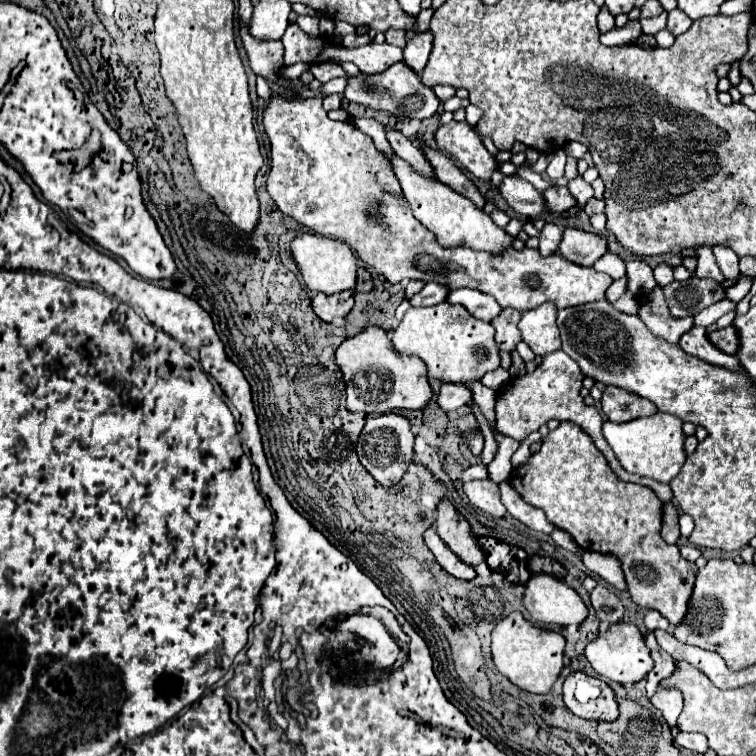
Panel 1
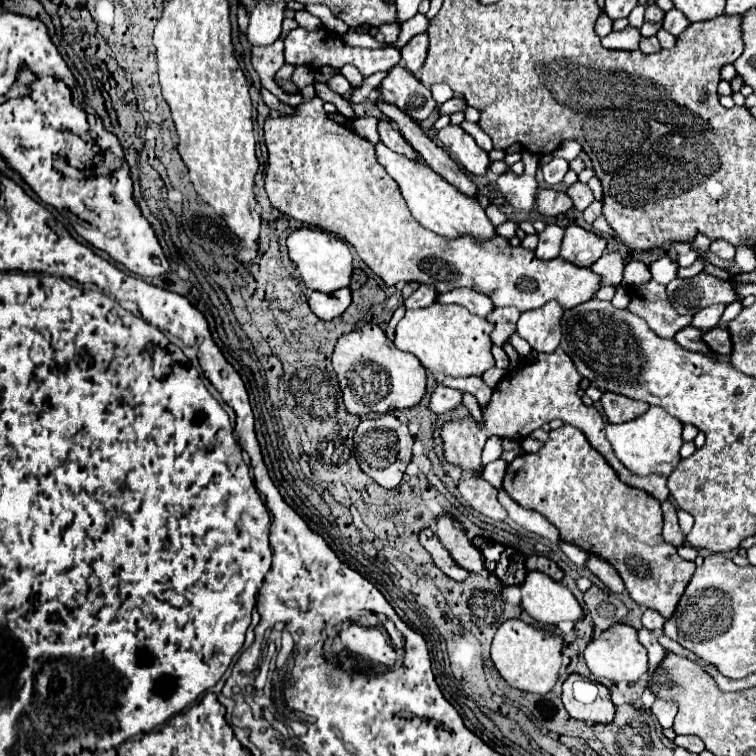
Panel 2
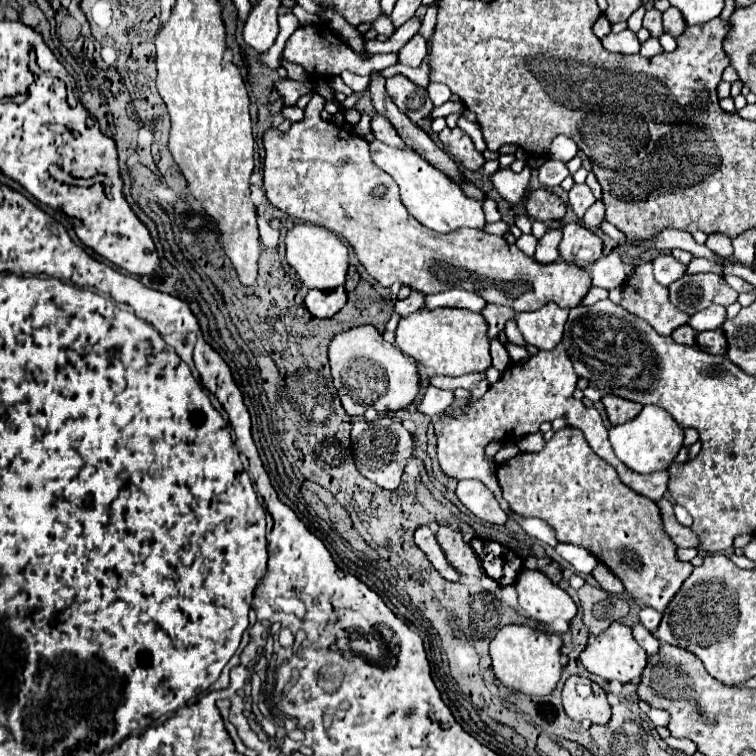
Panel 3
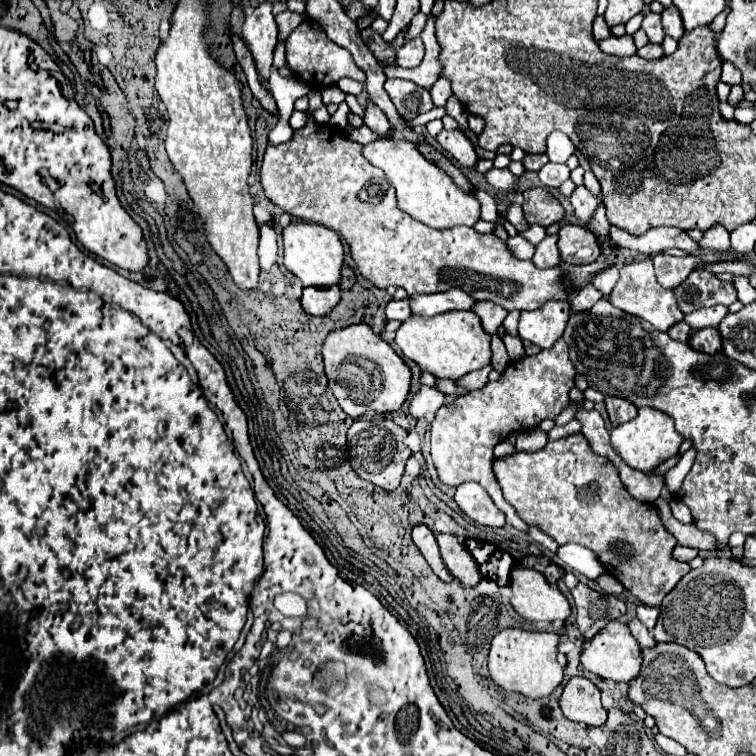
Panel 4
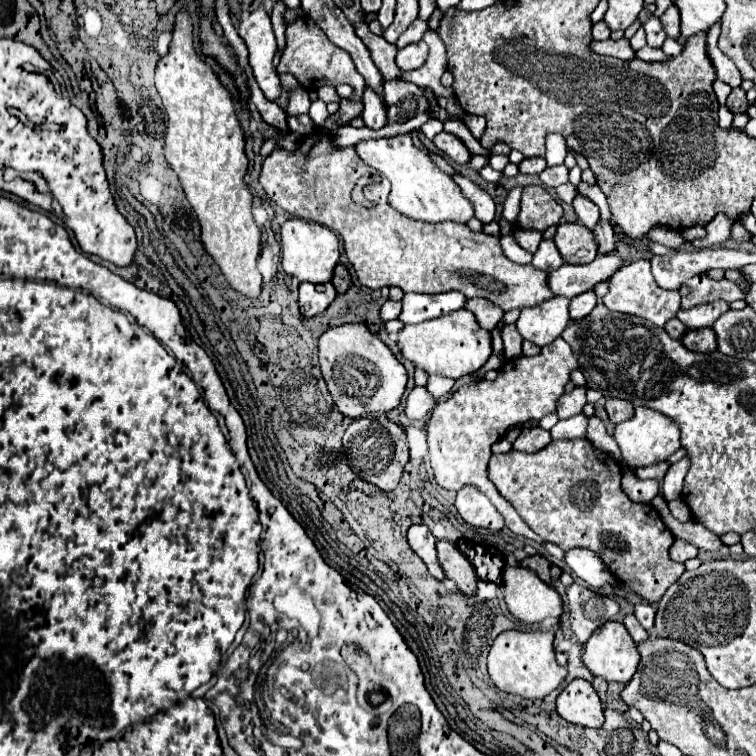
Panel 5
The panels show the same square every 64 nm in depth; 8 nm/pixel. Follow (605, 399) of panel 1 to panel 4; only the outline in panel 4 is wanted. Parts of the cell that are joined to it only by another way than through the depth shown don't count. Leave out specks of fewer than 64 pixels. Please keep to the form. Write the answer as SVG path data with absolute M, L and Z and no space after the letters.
M606 398L604 402L606 402L606 410L608 410L608 416L610 416L610 422L614 426L624 424L624 422L632 420L638 414L636 406L632 402L624 400L624 398Z

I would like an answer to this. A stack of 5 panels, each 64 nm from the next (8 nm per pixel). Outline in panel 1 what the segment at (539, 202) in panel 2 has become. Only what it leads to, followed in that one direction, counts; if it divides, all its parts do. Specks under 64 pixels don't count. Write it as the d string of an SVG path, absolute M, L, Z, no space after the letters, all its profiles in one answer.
M552 186L552 188L544 190L542 196L544 196L544 200L546 200L548 212L552 212L552 214L560 214L560 212L566 212L566 210L570 210L572 206L576 206L576 200L574 200L572 194L568 192L568 188Z

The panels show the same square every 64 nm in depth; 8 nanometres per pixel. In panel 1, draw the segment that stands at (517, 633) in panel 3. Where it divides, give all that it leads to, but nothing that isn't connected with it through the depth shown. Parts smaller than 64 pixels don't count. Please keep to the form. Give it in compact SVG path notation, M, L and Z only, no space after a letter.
M512 612L492 632L492 660L500 670L500 674L504 674L518 688L534 694L546 694L554 686L564 666L562 664L564 644L566 640L562 634L554 630L538 628L528 620L524 620L520 612Z

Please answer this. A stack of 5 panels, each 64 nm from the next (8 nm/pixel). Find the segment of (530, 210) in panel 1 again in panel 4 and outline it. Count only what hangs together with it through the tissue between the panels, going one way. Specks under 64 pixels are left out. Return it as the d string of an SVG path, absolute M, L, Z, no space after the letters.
M490 168L486 174L484 174L486 182L492 184L494 188L502 190L502 192L514 192L516 190L516 182L518 178L510 172L510 170L498 170L498 168Z

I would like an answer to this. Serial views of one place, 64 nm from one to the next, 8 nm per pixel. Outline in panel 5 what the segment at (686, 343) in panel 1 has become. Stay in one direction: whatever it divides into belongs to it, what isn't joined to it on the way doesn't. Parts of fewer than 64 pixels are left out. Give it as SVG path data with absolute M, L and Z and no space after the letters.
M678 318L668 320L668 324L664 324L664 330L666 330L666 332L668 332L668 336L672 336L674 340L680 340L680 338L682 338L682 334L686 332L684 324L682 324Z

